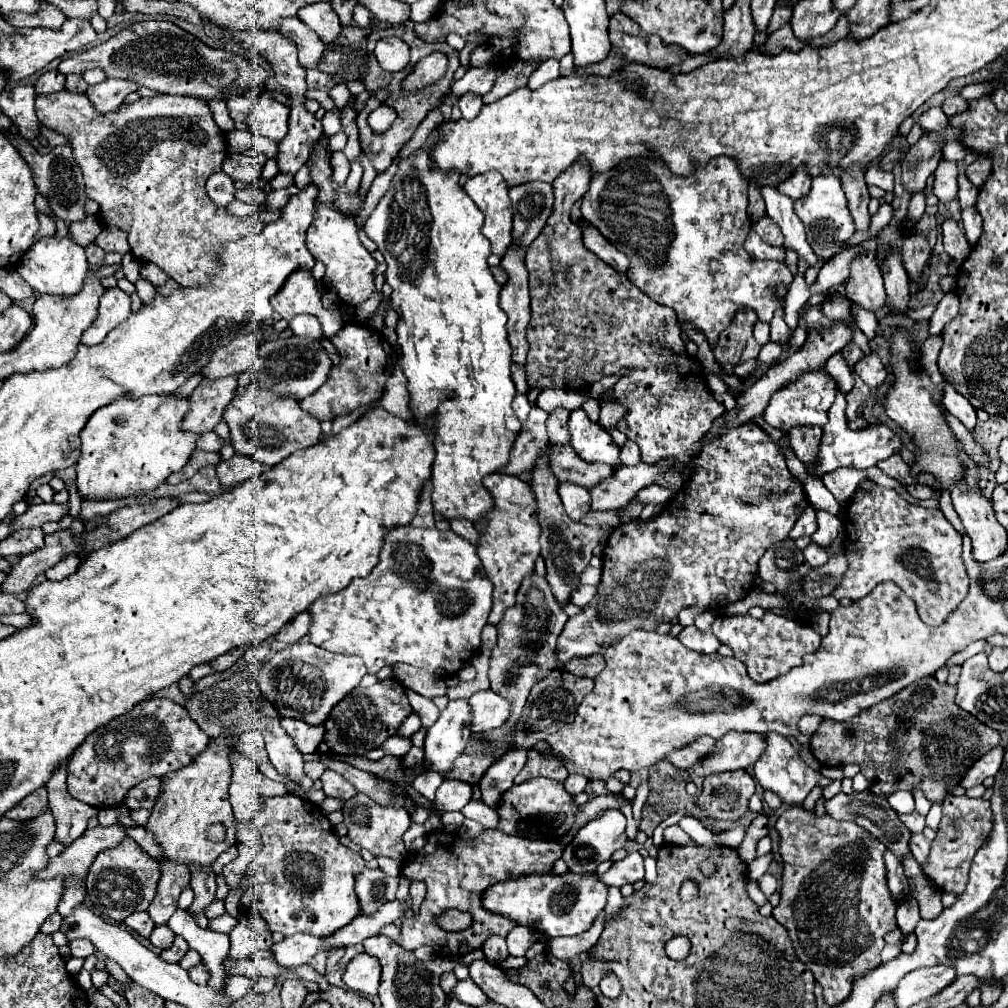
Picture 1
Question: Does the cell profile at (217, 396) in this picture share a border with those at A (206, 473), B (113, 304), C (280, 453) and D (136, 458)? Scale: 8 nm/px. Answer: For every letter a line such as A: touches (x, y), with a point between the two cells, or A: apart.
A: apart
B: apart
C: touches (228, 404)
D: touches (183, 417)

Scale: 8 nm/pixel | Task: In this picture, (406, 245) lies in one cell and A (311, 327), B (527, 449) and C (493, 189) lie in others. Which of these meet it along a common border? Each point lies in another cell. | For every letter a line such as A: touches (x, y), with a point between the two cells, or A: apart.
A: apart
B: touches (511, 448)
C: touches (481, 225)

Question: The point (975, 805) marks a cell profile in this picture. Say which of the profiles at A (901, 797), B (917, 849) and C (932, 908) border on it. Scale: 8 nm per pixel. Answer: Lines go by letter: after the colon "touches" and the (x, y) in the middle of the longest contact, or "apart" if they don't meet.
A: apart
B: touches (927, 856)
C: touches (929, 878)

